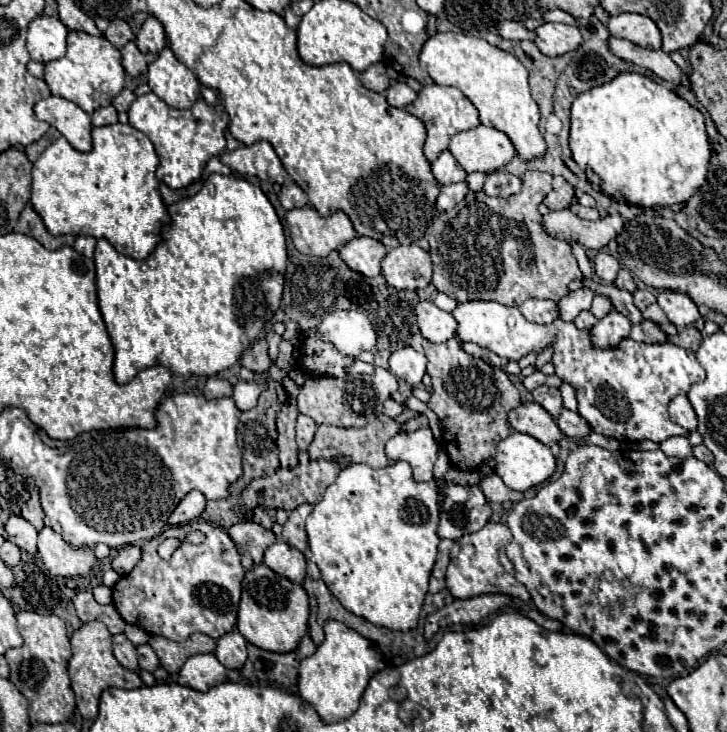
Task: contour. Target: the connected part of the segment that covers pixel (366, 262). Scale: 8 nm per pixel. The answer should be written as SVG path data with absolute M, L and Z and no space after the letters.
M355 236L339 250L339 254L351 270L357 270L363 276L377 276L381 274L379 264L385 258L387 248L369 236Z

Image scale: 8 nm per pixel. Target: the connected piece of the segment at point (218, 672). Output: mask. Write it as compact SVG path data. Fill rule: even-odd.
M195 654L179 672L179 684L199 692L207 692L211 686L217 686L225 680L227 668L215 658L215 654Z

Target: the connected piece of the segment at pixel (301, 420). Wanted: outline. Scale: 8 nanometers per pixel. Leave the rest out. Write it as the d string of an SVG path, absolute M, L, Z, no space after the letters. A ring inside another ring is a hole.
M303 414L297 416L297 444L299 444L299 450L309 448L311 440L315 436L315 430L317 430L317 424L309 416L303 416Z

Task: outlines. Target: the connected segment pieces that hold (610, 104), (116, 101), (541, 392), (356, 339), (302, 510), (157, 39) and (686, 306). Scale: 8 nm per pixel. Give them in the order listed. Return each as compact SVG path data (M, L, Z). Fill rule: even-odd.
M623 72L619 74L617 78L613 78L611 82L607 84L601 84L601 86L595 86L593 90L585 90L581 92L573 104L571 104L571 136L569 136L569 146L571 146L571 152L573 152L573 160L577 162L577 166L589 176L589 180L607 196L615 198L615 200L621 200L625 198L629 204L637 204L637 206L643 206L643 208L653 208L653 206L673 206L673 204L685 204L705 182L707 178L707 166L709 166L709 158L711 158L711 150L709 150L709 140L707 140L707 132L705 132L705 118L703 114L693 108L689 102L685 102L683 98L679 98L673 90L653 82L651 78L643 76L643 74L629 74L629 72Z
M125 88L125 90L121 90L121 92L113 98L113 102L111 102L111 104L113 104L119 112L127 112L133 100L135 100L135 94L133 94L131 90L127 90L127 88Z
M539 386L533 390L533 398L537 404L541 404L555 420L559 418L561 410L563 410L563 402L561 402L561 394L557 388L549 388L549 386Z
M337 310L337 312L331 312L331 314L327 314L321 320L321 324L317 328L319 328L319 332L323 334L325 340L333 342L335 348L339 352L347 354L347 356L355 356L357 358L363 350L373 350L375 348L375 338L377 338L375 330L373 330L369 318L365 314L361 314L361 312L357 312L357 310Z
M301 504L293 512L289 512L289 520L283 524L283 534L281 540L287 542L289 546L305 552L309 548L307 542L307 532L305 532L305 520L311 514L313 506L311 504Z
M149 16L143 22L143 26L137 30L135 44L145 54L147 52L153 52L153 54L161 52L165 48L165 30L163 30L163 24L157 18Z
M665 290L657 294L657 304L663 308L663 312L667 314L667 318L677 326L677 328L685 328L691 326L697 318L701 318L697 306L693 304L693 300L681 292L673 292L673 290Z

